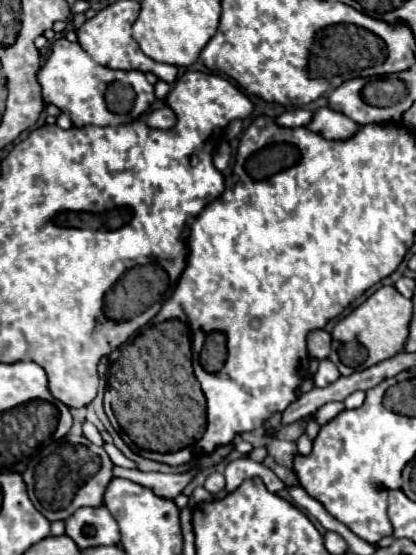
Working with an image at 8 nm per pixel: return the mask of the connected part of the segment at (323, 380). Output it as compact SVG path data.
M320 360L320 366L318 366L316 374L314 374L314 382L316 382L316 386L332 384L332 382L338 380L338 378L340 378L338 368L336 368L330 360Z

